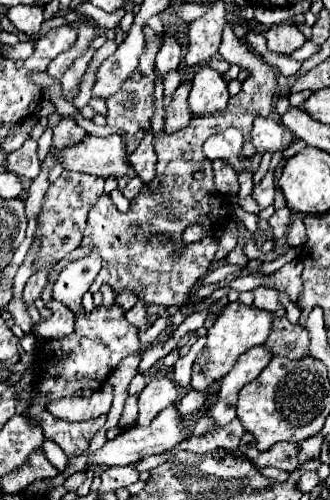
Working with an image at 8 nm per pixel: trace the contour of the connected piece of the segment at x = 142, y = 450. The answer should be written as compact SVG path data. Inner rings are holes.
M171 404L151 422L151 426L147 426L147 428L133 426L131 430L121 432L115 440L107 440L107 444L99 452L89 456L89 462L95 462L97 466L129 466L129 464L139 462L145 456L161 454L161 452L173 448L177 442L191 438L191 434L193 434L193 424L185 426L181 420L181 414L177 410L177 404Z

